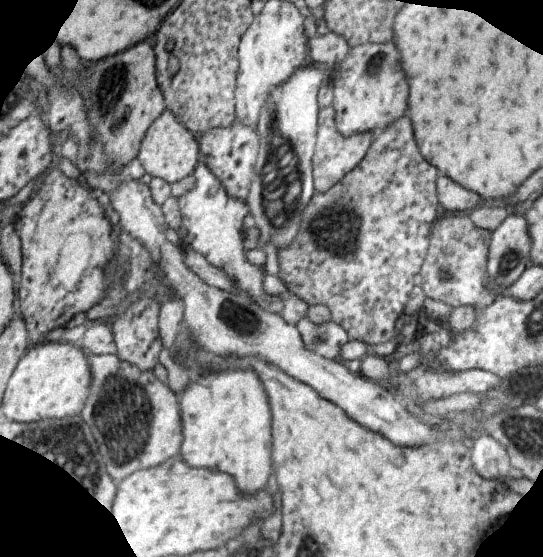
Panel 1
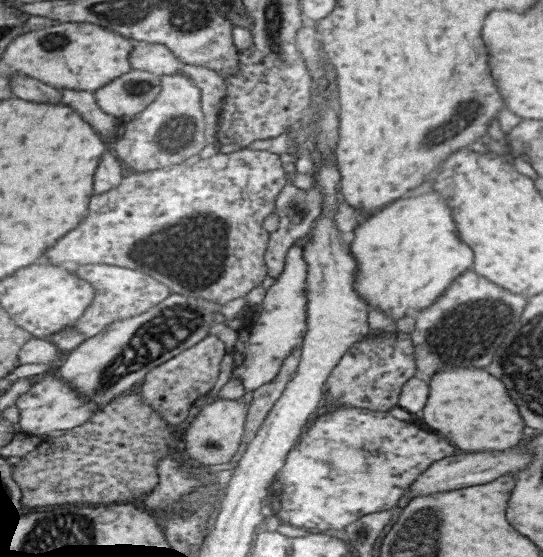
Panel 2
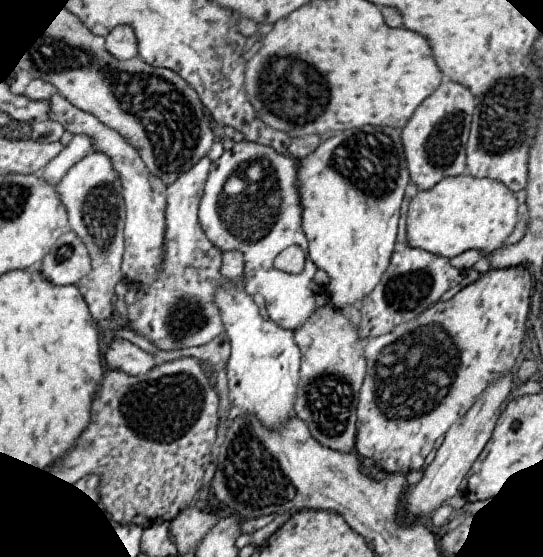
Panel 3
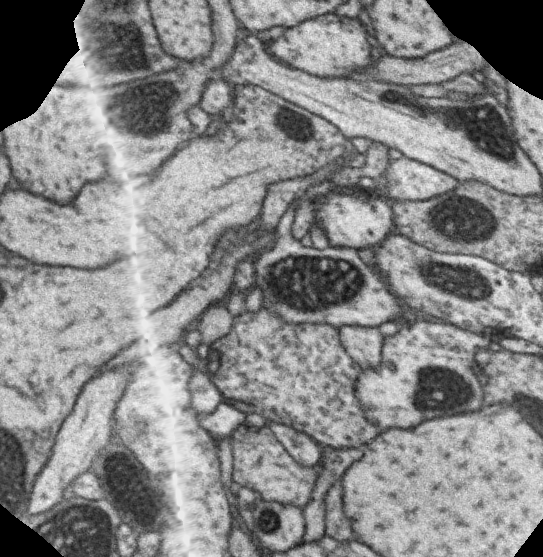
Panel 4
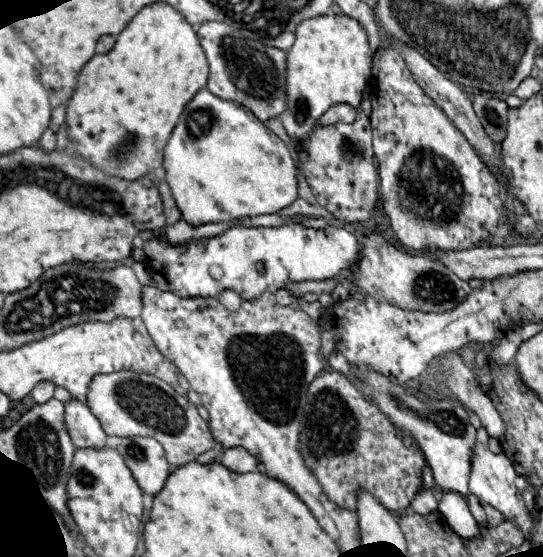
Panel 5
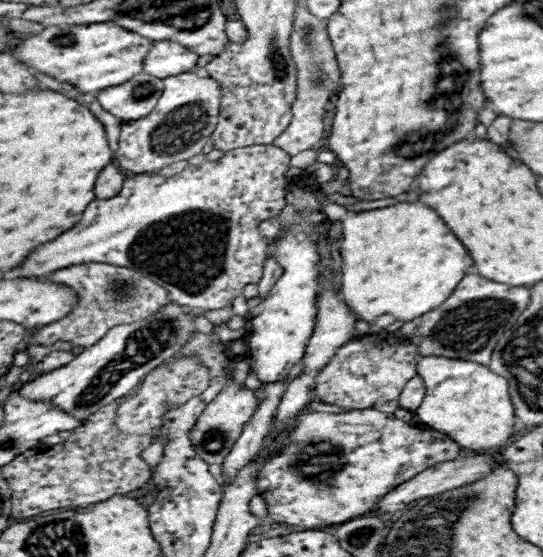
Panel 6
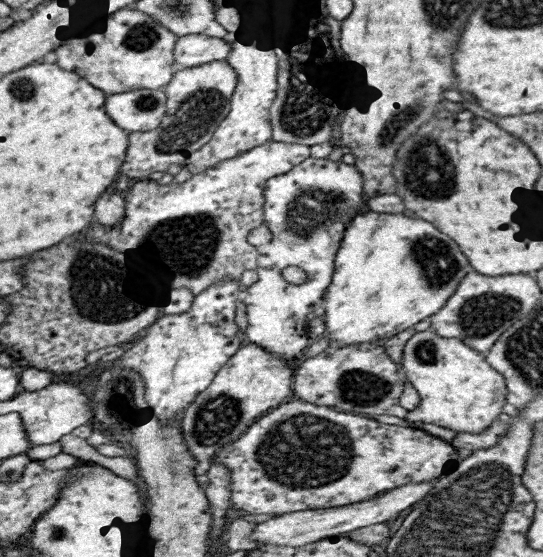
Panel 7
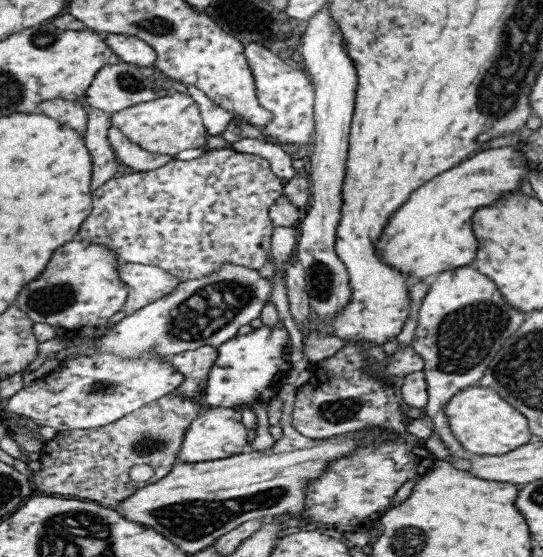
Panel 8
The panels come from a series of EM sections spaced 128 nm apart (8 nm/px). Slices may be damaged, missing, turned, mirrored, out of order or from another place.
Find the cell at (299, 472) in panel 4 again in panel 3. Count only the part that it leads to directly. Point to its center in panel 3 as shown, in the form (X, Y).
(91, 191)

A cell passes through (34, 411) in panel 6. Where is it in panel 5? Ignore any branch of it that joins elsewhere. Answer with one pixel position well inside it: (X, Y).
(491, 478)

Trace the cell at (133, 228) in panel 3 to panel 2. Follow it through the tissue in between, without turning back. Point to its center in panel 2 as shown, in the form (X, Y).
(274, 87)

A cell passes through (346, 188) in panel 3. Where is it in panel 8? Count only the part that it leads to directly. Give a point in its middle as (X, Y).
(433, 232)

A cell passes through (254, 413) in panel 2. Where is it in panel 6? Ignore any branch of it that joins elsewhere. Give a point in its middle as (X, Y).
(250, 441)

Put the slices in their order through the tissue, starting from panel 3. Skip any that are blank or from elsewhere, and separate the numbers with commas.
3, 7, 5, 6, 2, 1, 8, 4

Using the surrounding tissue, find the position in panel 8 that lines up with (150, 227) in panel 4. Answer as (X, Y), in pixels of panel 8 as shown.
(393, 246)

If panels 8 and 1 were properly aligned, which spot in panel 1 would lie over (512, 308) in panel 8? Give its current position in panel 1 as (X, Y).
(122, 469)

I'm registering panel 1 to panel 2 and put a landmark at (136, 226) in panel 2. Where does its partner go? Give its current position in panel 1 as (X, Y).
(387, 190)

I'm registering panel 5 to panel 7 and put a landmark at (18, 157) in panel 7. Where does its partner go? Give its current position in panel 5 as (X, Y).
(230, 556)

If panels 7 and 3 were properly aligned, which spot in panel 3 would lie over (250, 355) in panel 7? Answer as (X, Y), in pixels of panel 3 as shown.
(313, 347)

